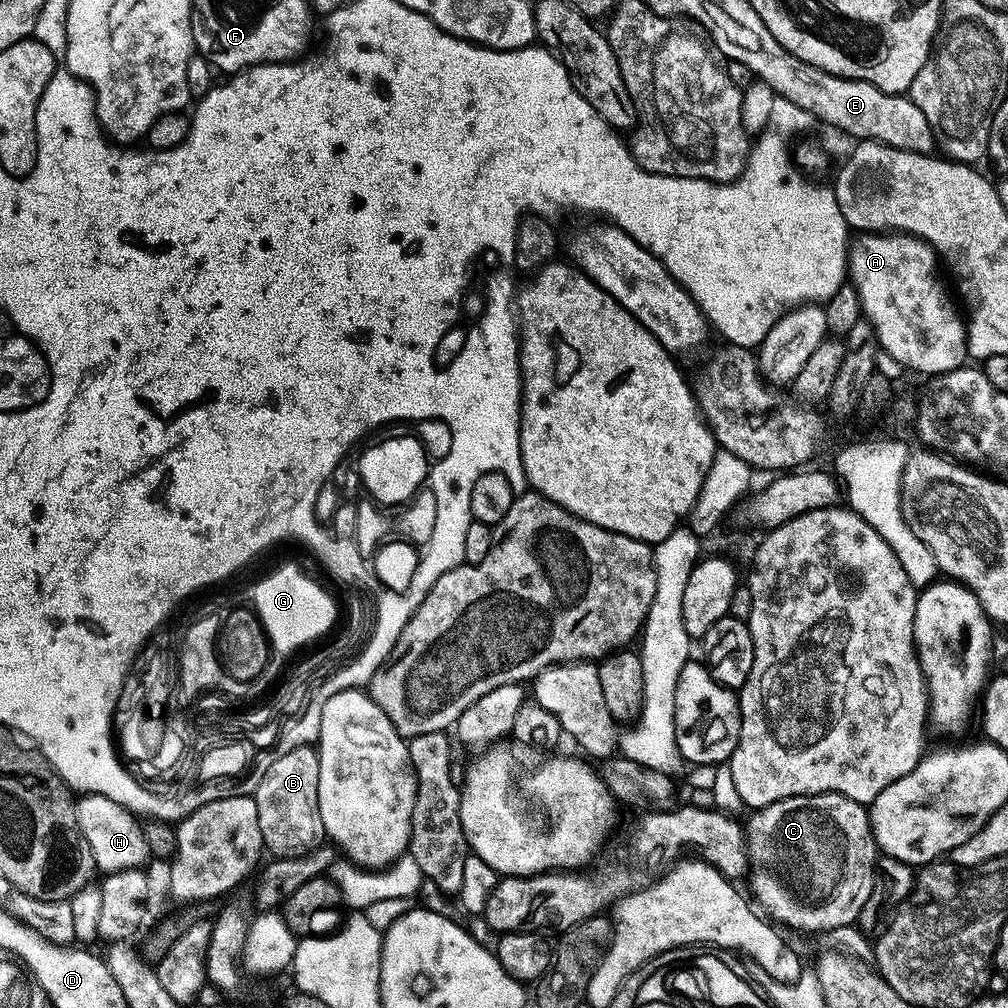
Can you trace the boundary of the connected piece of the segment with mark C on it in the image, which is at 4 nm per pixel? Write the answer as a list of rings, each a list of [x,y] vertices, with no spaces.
[[[823,792],[813,796],[782,798],[770,806],[755,809],[749,816],[752,817],[748,824],[746,820],[746,881],[752,887],[751,899],[777,925],[785,924],[800,932],[827,934],[838,926],[859,921],[862,906],[866,906],[866,898],[870,898],[870,890],[874,886],[878,859],[870,812],[865,805],[837,792]]]

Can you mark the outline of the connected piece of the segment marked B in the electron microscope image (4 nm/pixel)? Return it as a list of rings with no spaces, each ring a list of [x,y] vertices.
[[[298,746],[298,750],[290,750],[290,754],[279,756],[266,770],[266,776],[259,783],[254,799],[258,806],[258,826],[262,829],[262,838],[269,857],[306,856],[325,843],[322,813],[318,810],[319,765],[320,753],[315,747]]]

